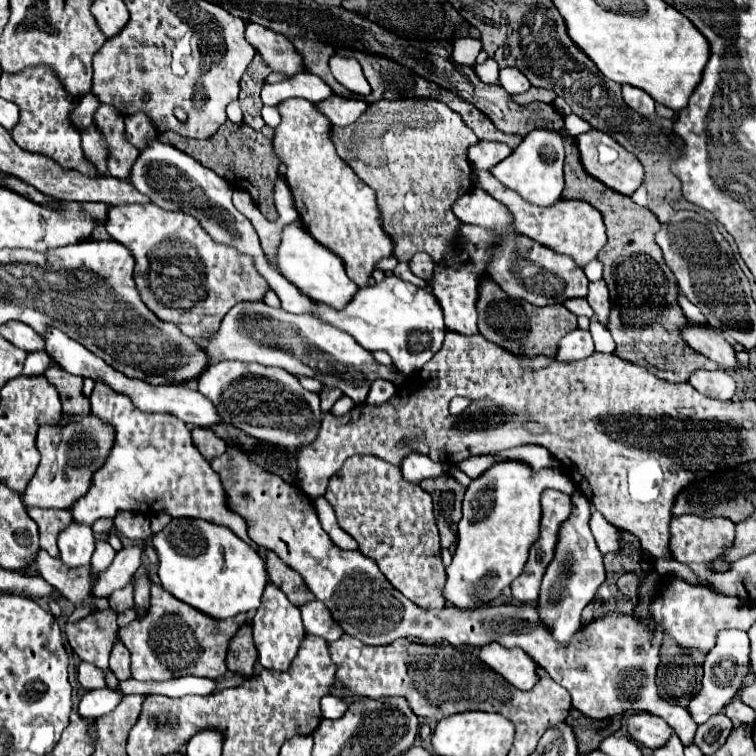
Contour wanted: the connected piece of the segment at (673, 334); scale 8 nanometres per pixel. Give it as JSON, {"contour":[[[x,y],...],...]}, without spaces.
{"contour":[[[565,137],[565,189],[563,199],[587,201],[597,211],[601,211],[606,226],[608,242],[597,256],[603,263],[603,279],[611,293],[611,315],[607,329],[611,331],[617,349],[615,355],[629,359],[631,363],[649,367],[657,377],[665,381],[687,381],[697,369],[717,369],[713,361],[701,353],[689,349],[683,341],[683,331],[689,327],[689,319],[677,303],[679,287],[673,271],[667,267],[663,251],[655,243],[655,235],[661,229],[661,221],[645,207],[641,221],[639,205],[621,195],[595,177],[591,177],[579,157],[579,147],[575,137]]]}

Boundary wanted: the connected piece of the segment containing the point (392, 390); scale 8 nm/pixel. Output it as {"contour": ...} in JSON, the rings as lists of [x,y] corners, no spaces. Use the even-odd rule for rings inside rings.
{"contour":[[[377,379],[371,385],[371,391],[367,395],[367,403],[369,405],[381,405],[385,401],[389,401],[393,395],[397,393],[397,385],[393,381],[387,379]]]}

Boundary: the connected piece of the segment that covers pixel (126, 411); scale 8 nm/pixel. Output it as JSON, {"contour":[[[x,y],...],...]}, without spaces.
{"contour":[[[103,383],[95,385],[95,401],[91,401],[91,411],[95,417],[115,429],[115,441],[105,463],[93,473],[89,491],[71,505],[69,511],[73,521],[93,525],[97,519],[113,519],[121,511],[145,513],[149,517],[153,513],[195,517],[229,527],[255,551],[261,551],[247,535],[247,521],[229,509],[227,493],[219,475],[195,449],[191,431],[183,421],[171,415],[141,413],[125,395],[113,393]]]}

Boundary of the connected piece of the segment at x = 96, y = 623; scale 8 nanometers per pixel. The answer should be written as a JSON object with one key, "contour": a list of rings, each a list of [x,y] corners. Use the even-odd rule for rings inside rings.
{"contour":[[[103,611],[103,613],[97,613],[95,617],[87,615],[75,623],[67,623],[65,627],[71,649],[79,655],[81,661],[93,663],[103,671],[105,685],[109,689],[117,689],[117,683],[119,683],[107,663],[107,657],[115,639],[115,631],[117,631],[113,617],[115,617],[113,611]]]}

